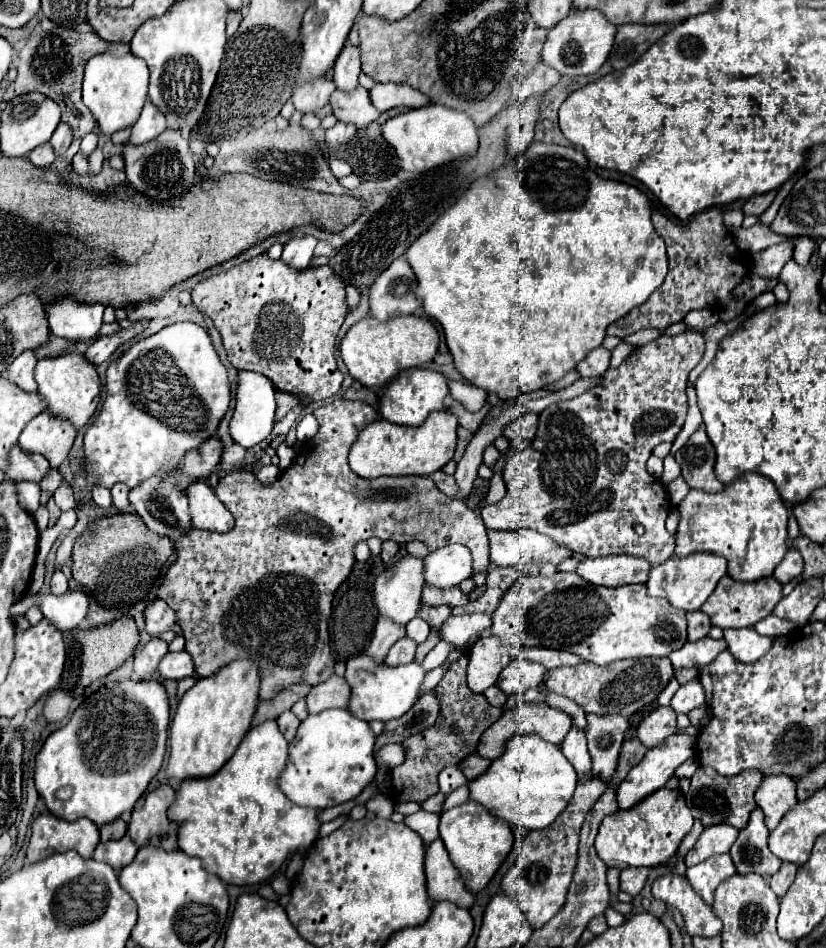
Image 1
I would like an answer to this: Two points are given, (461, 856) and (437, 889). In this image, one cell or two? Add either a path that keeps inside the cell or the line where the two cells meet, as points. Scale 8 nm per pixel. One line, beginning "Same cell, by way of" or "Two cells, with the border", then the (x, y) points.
Two cells, with the border (439, 838), (444, 842), (452, 863), (460, 872), (466, 889), (475, 894)

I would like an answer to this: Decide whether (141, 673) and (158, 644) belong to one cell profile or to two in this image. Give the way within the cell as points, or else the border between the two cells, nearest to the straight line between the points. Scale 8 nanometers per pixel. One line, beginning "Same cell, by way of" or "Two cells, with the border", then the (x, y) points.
Same cell, by way of (147, 650)

